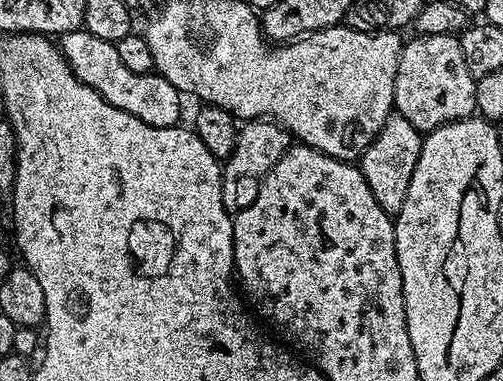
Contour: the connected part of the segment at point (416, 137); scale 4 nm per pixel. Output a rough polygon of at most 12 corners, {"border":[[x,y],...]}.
{"border":[[393,113],[360,155],[374,200],[399,214],[421,131]]}

